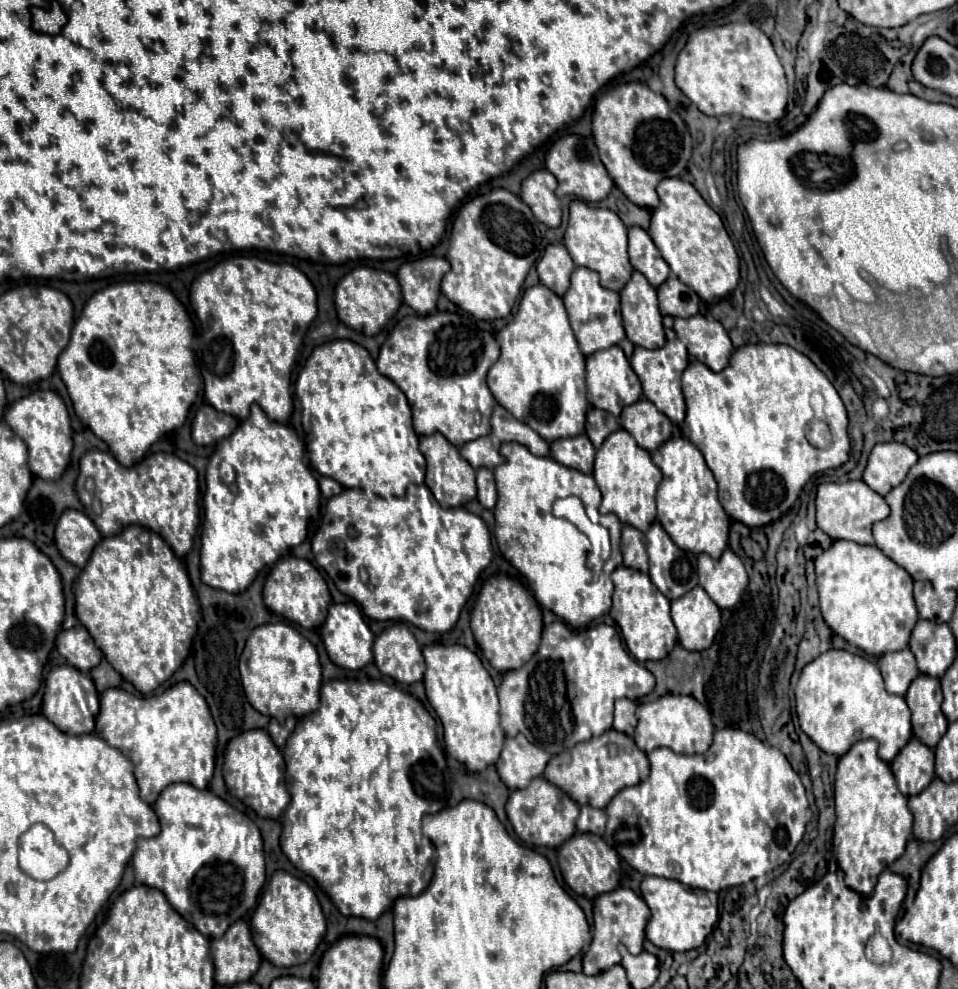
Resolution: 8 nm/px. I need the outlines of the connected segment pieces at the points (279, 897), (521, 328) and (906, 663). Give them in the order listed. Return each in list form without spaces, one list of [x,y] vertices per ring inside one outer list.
[[[276,871],[250,919],[250,929],[254,945],[266,961],[276,967],[292,967],[302,965],[312,957],[324,937],[326,921],[314,891],[306,883],[286,871]]]
[[[534,285],[524,291],[518,313],[514,319],[496,335],[500,345],[500,359],[488,371],[488,387],[494,399],[508,409],[518,421],[534,429],[544,441],[552,443],[556,439],[576,437],[584,433],[584,417],[588,409],[586,401],[586,379],[584,379],[584,355],[568,323],[564,303],[556,293],[544,285]]]
[[[910,649],[882,655],[878,661],[878,667],[886,681],[886,691],[900,697],[904,697],[904,693],[908,691],[908,685],[920,675],[916,667],[916,659],[912,657]]]

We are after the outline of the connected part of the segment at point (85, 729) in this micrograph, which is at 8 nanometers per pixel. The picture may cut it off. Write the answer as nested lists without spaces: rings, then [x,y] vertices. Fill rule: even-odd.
[[[72,665],[54,667],[46,675],[46,689],[44,689],[42,713],[62,733],[68,733],[68,735],[92,733],[95,729],[96,717],[99,710],[99,693],[89,675],[84,675],[78,669],[72,669]]]

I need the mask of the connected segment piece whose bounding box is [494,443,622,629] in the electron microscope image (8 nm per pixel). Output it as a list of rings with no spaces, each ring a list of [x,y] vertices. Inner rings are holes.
[[[504,443],[500,447],[500,455],[506,457],[506,463],[494,469],[498,503],[494,507],[496,527],[494,535],[498,541],[498,549],[504,559],[514,565],[524,577],[526,585],[534,593],[536,601],[566,621],[570,627],[586,627],[590,621],[610,611],[612,605],[612,571],[622,565],[620,553],[620,527],[622,523],[616,515],[598,513],[601,492],[592,475],[580,473],[576,469],[568,469],[554,461],[552,457],[536,457],[528,453],[522,445]],[[576,495],[584,501],[586,513],[593,523],[608,528],[612,537],[612,557],[604,563],[600,577],[594,581],[592,571],[584,565],[586,541],[584,535],[568,521],[556,519],[552,515],[552,505],[556,499]]]

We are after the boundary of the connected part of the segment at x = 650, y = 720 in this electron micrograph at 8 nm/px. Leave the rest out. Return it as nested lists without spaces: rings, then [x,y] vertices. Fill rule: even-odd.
[[[664,695],[652,703],[638,705],[636,717],[638,717],[638,725],[636,725],[634,741],[646,753],[658,747],[668,747],[680,755],[694,755],[694,753],[706,753],[712,743],[714,725],[710,721],[710,713],[694,697]]]

